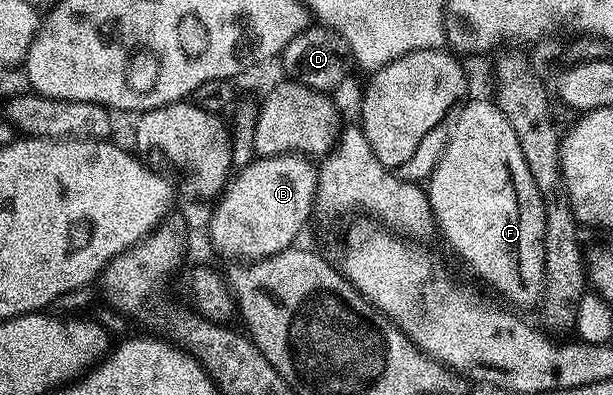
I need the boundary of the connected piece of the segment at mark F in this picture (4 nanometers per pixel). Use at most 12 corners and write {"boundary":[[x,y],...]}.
{"boundary":[[495,102],[426,180],[439,234],[513,308],[544,294],[544,202]]}

